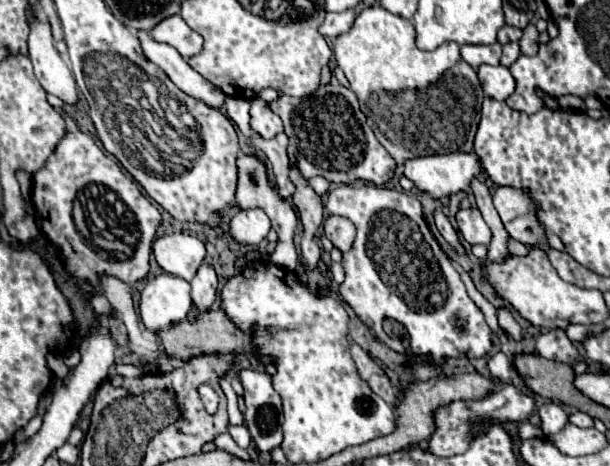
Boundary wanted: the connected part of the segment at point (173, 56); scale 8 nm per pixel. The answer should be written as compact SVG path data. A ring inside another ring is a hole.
M138 32L138 38L142 42L146 58L154 62L158 68L162 68L182 92L186 92L188 96L200 100L210 108L216 108L216 110L222 108L226 98L224 92L220 92L220 88L216 88L212 82L202 78L196 70L192 70L188 62L176 52L176 48L152 40L148 32Z

